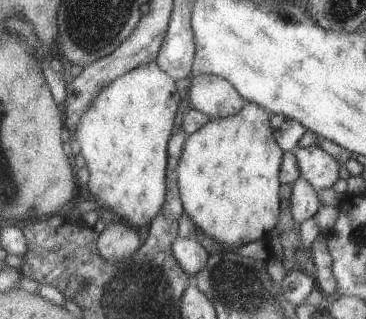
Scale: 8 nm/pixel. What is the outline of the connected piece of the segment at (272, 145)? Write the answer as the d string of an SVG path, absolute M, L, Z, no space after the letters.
M247 103L234 116L210 119L195 133L189 134L183 146L177 168L177 181L184 210L193 220L196 231L210 236L230 251L236 251L244 244L265 240L278 224L281 213L281 180L279 170L284 151L274 138L269 120L271 114L256 103Z

